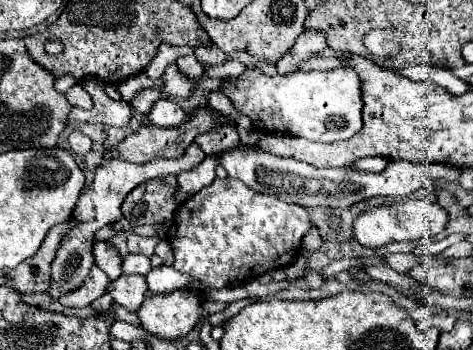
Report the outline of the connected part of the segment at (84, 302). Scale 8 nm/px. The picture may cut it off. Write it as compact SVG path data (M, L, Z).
M97 267L91 269L91 273L87 275L87 279L83 281L83 285L79 289L75 289L73 293L65 295L59 299L59 303L63 307L89 307L97 297L105 295L107 285L111 283L111 279Z

